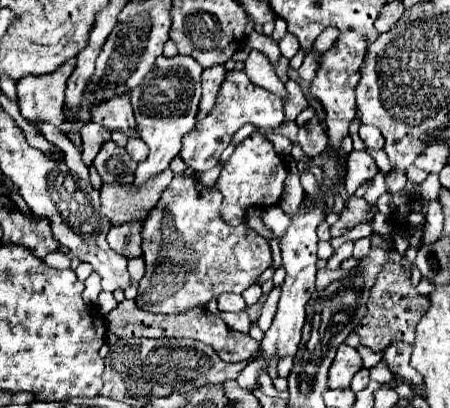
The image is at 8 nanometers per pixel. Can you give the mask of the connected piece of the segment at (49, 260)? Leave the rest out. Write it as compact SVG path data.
M55 251L55 253L45 255L43 263L49 265L49 267L53 267L53 269L67 269L69 267L69 257L63 255L63 253L59 253L59 251Z

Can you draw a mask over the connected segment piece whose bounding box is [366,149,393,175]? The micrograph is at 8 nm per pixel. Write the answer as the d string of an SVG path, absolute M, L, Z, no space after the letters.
M367 149L366 150L369 154L371 154L372 157L374 157L375 162L379 168L380 171L383 171L383 174L386 175L389 171L393 169L393 166L391 165L386 153L381 150L372 150Z

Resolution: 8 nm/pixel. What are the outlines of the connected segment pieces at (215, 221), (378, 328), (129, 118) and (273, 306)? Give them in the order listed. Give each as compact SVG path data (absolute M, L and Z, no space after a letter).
M177 155L171 161L171 171L175 173L175 179L171 185L163 191L159 203L151 209L147 223L143 227L143 261L145 261L145 275L139 281L139 293L135 297L135 303L139 309L149 313L187 313L195 307L205 307L211 299L219 297L221 293L243 293L247 287L257 283L259 275L271 265L271 249L265 237L257 235L251 227L237 225L231 227L221 217L221 193L211 189L201 189L195 185L193 177L183 177L185 163Z
M388 261L377 276L375 287L371 289L371 299L367 303L367 315L357 325L357 333L361 337L361 345L381 353L391 343L413 343L415 339L415 323L419 323L419 315L427 311L427 299L411 287L411 271L403 269L399 263Z
M123 93L123 95L115 95L111 99L93 103L89 107L91 113L91 121L113 129L121 129L125 131L129 137L137 137L135 135L135 115L133 115L133 107L131 107L131 93Z
M282 285L275 286L268 294L268 298L263 305L261 315L258 319L260 329L265 333L272 324L272 319L277 310L277 303L281 295Z

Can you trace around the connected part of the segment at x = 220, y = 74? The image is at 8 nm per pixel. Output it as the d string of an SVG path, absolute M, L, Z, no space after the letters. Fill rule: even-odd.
M219 65L219 67L209 67L203 71L203 97L201 97L201 103L199 103L199 113L195 117L195 123L203 121L207 117L207 113L211 111L211 107L215 105L215 99L217 99L217 93L221 89L221 83L225 79L225 65Z

